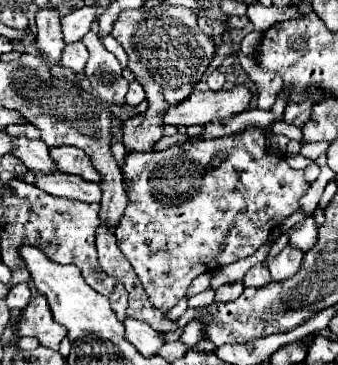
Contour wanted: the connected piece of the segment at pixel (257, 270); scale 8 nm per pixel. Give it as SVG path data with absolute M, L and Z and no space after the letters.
M254 265L242 279L244 287L262 287L262 285L268 285L272 279L270 279L270 273L268 273L268 267L264 265Z

